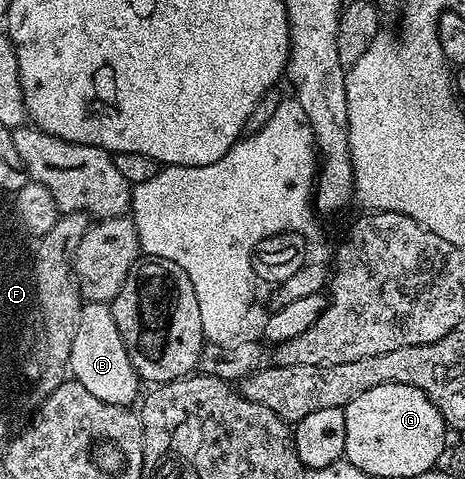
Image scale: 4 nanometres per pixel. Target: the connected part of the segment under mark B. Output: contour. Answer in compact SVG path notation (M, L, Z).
M88 302L81 307L74 320L72 332L72 349L68 355L67 367L72 368L71 375L94 398L102 398L102 402L131 405L136 395L141 395L142 381L130 362L130 354L122 342L122 334L114 322L114 314L108 304Z

